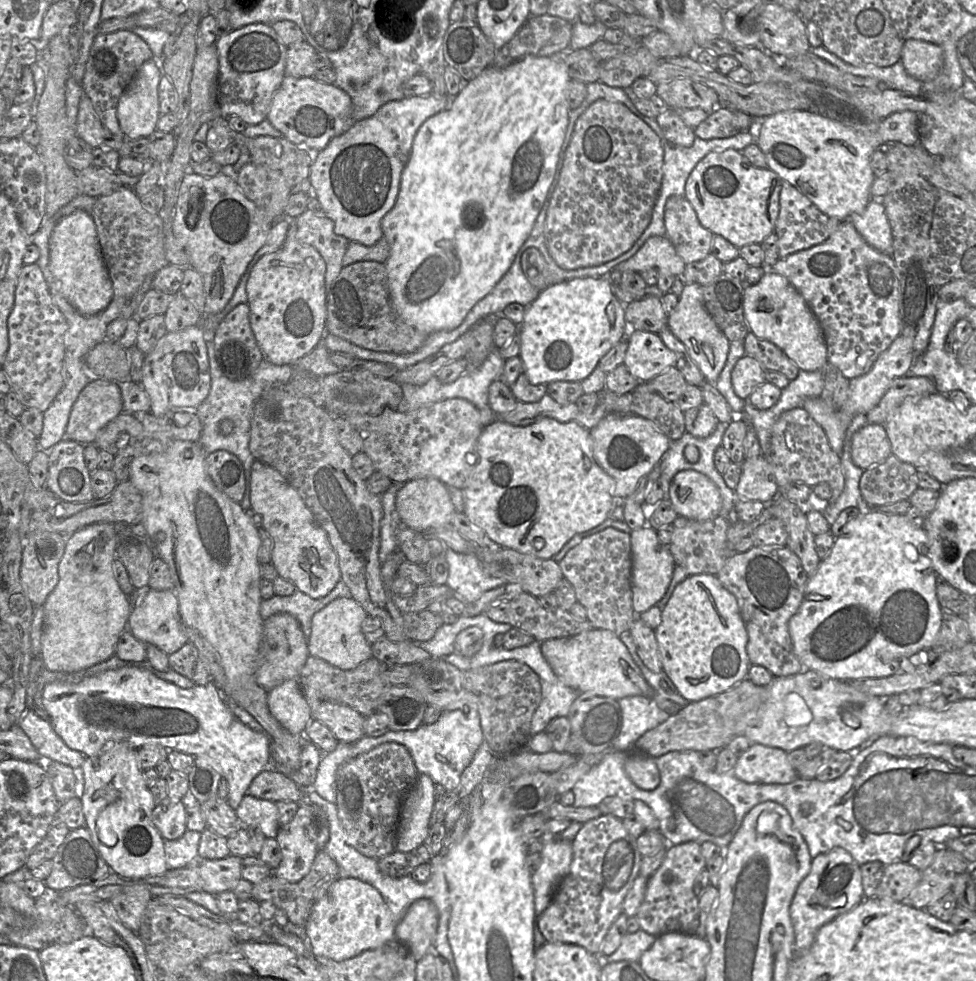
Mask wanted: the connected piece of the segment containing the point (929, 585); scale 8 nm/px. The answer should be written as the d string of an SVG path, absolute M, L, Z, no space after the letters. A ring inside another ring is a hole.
M871 510L860 513L843 527L843 534L835 538L829 555L820 562L815 573L809 577L803 601L797 612L790 618L788 629L793 644L794 654L804 667L824 677L842 681L857 679L883 678L894 674L912 673L916 667L910 660L920 650L931 649L942 625L942 608L936 594L937 572L932 560L928 557L929 537L922 526L908 520L905 514L888 514Z

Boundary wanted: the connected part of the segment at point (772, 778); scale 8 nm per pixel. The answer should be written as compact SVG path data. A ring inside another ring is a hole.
M751 744L738 756L732 774L746 783L765 784L787 784L798 777L787 752L762 744Z

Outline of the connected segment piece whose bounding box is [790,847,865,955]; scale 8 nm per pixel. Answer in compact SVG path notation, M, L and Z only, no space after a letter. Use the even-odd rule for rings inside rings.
M835 847L811 861L808 875L800 882L790 905L795 934L795 954L803 954L812 946L817 931L840 914L851 911L865 897L860 865L843 848Z

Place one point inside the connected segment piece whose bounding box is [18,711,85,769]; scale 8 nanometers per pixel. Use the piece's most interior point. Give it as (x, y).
(50, 746)

